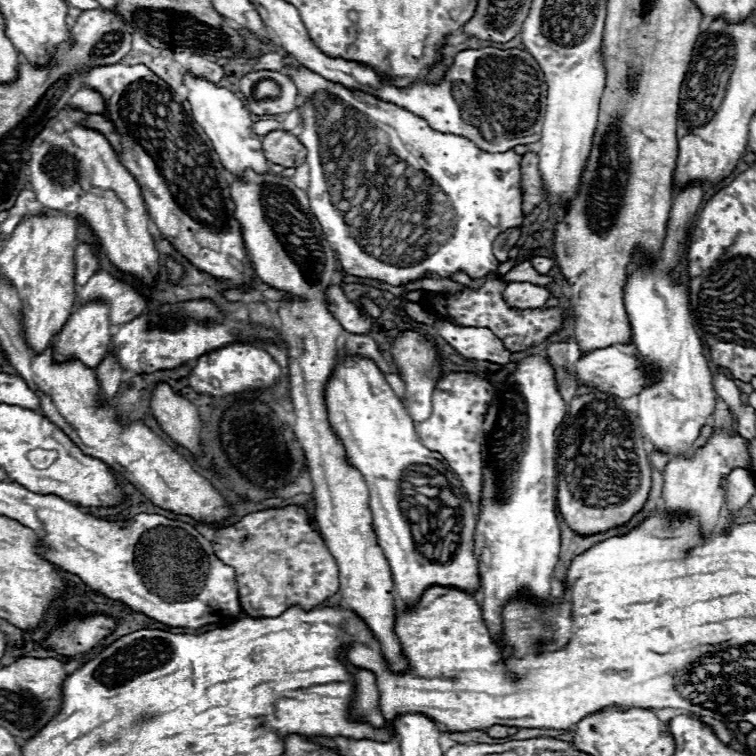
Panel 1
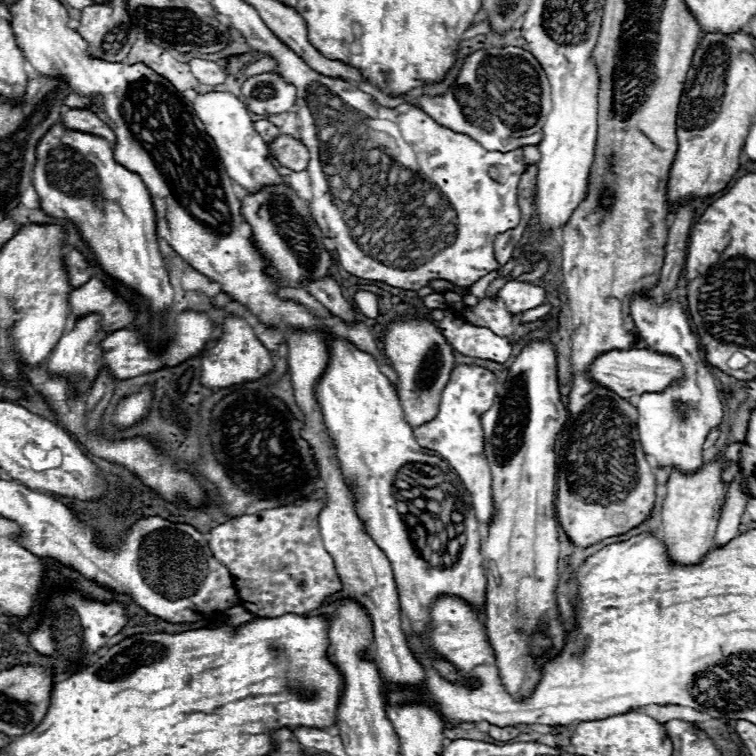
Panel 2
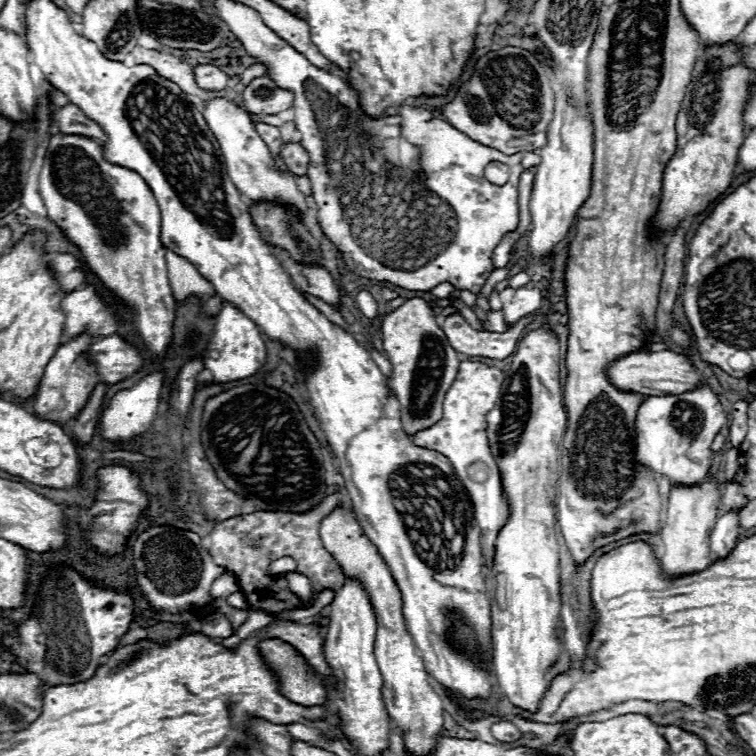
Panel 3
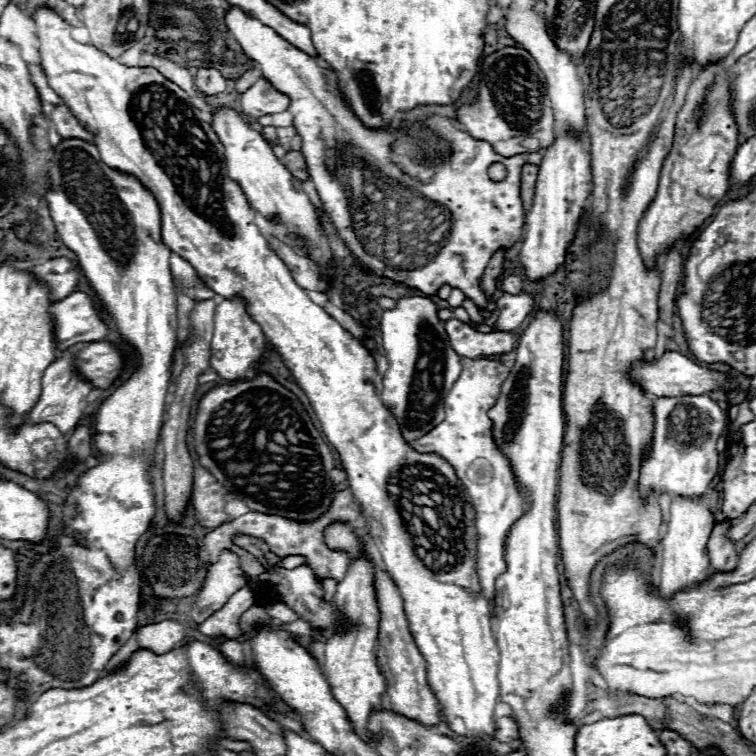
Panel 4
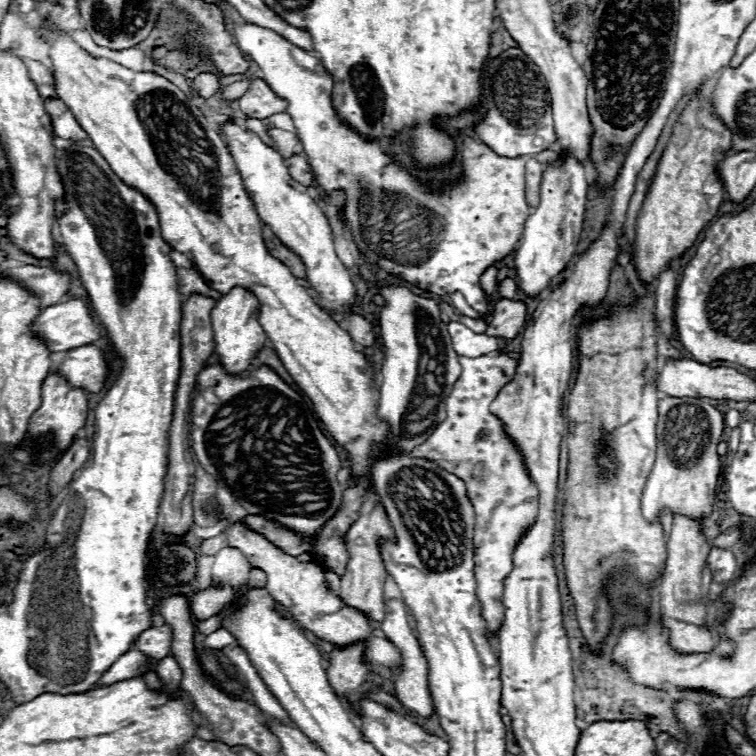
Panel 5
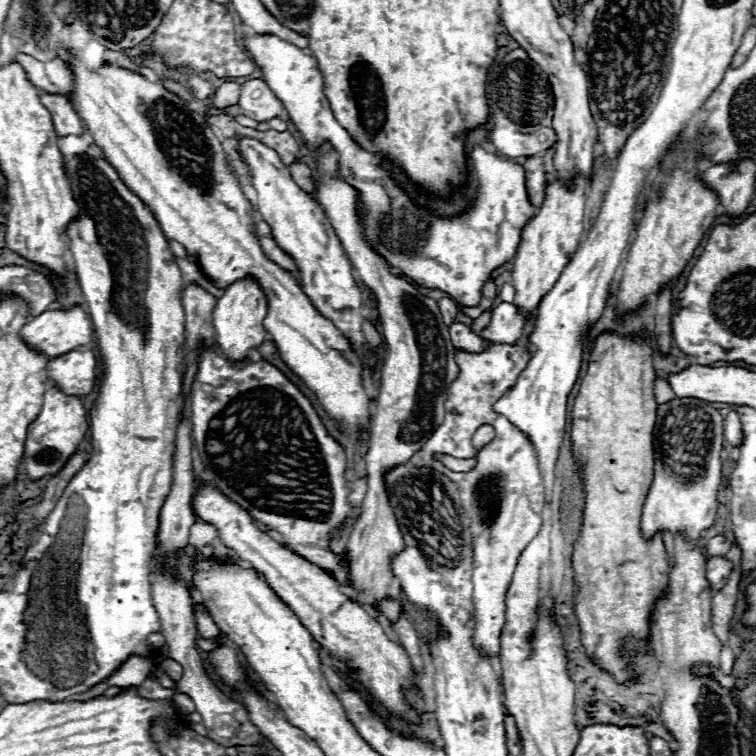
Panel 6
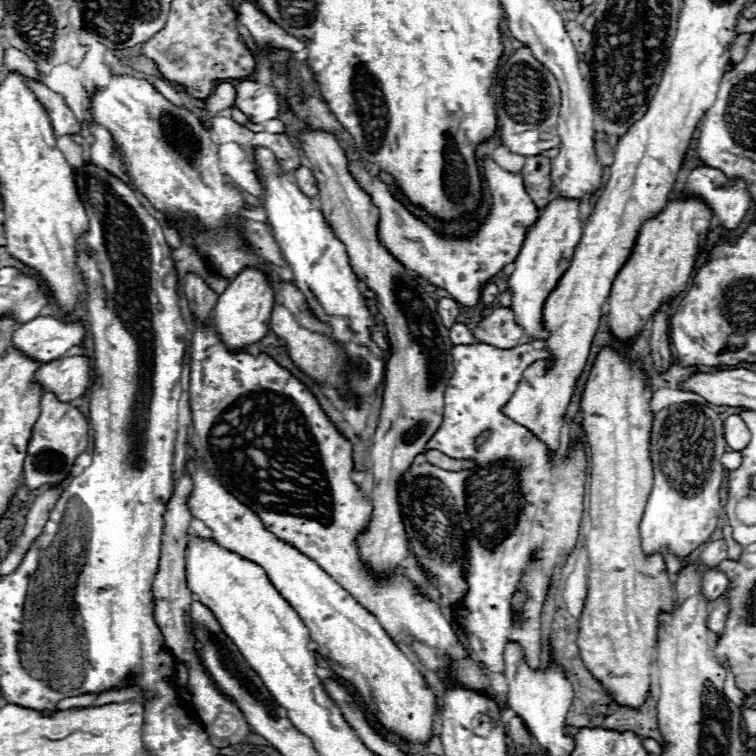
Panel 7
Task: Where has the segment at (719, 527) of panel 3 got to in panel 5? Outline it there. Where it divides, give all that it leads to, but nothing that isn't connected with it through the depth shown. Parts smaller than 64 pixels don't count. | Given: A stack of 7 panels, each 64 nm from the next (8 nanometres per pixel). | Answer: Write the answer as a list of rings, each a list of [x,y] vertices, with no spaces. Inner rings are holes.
[[[710,546],[710,554],[708,554],[708,566],[712,572],[712,578],[716,582],[726,582],[732,580],[736,574],[736,558],[728,548],[718,548],[718,546]]]

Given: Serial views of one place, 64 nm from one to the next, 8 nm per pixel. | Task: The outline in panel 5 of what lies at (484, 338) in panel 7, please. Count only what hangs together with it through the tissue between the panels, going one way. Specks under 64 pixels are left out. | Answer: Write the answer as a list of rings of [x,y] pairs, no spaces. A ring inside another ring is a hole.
[[[500,298],[494,304],[494,318],[492,318],[492,322],[486,328],[485,333],[512,340],[522,330],[524,320],[526,320],[526,304],[522,300]]]

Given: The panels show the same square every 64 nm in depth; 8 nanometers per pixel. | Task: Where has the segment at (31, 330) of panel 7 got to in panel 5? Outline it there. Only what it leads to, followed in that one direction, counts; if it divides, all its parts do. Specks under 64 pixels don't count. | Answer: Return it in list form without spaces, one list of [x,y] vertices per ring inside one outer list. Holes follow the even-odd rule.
[[[68,298],[44,308],[34,324],[34,330],[46,340],[52,352],[72,350],[102,338],[102,330],[84,298]]]

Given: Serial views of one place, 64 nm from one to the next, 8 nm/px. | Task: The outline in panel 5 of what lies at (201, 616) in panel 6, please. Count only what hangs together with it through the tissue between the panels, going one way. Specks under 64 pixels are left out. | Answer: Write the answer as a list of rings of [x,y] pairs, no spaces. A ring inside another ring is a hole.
[[[214,614],[214,616],[206,618],[206,620],[198,620],[196,626],[198,626],[198,630],[202,634],[212,634],[212,632],[216,632],[216,630],[222,628],[222,616],[220,614]]]

